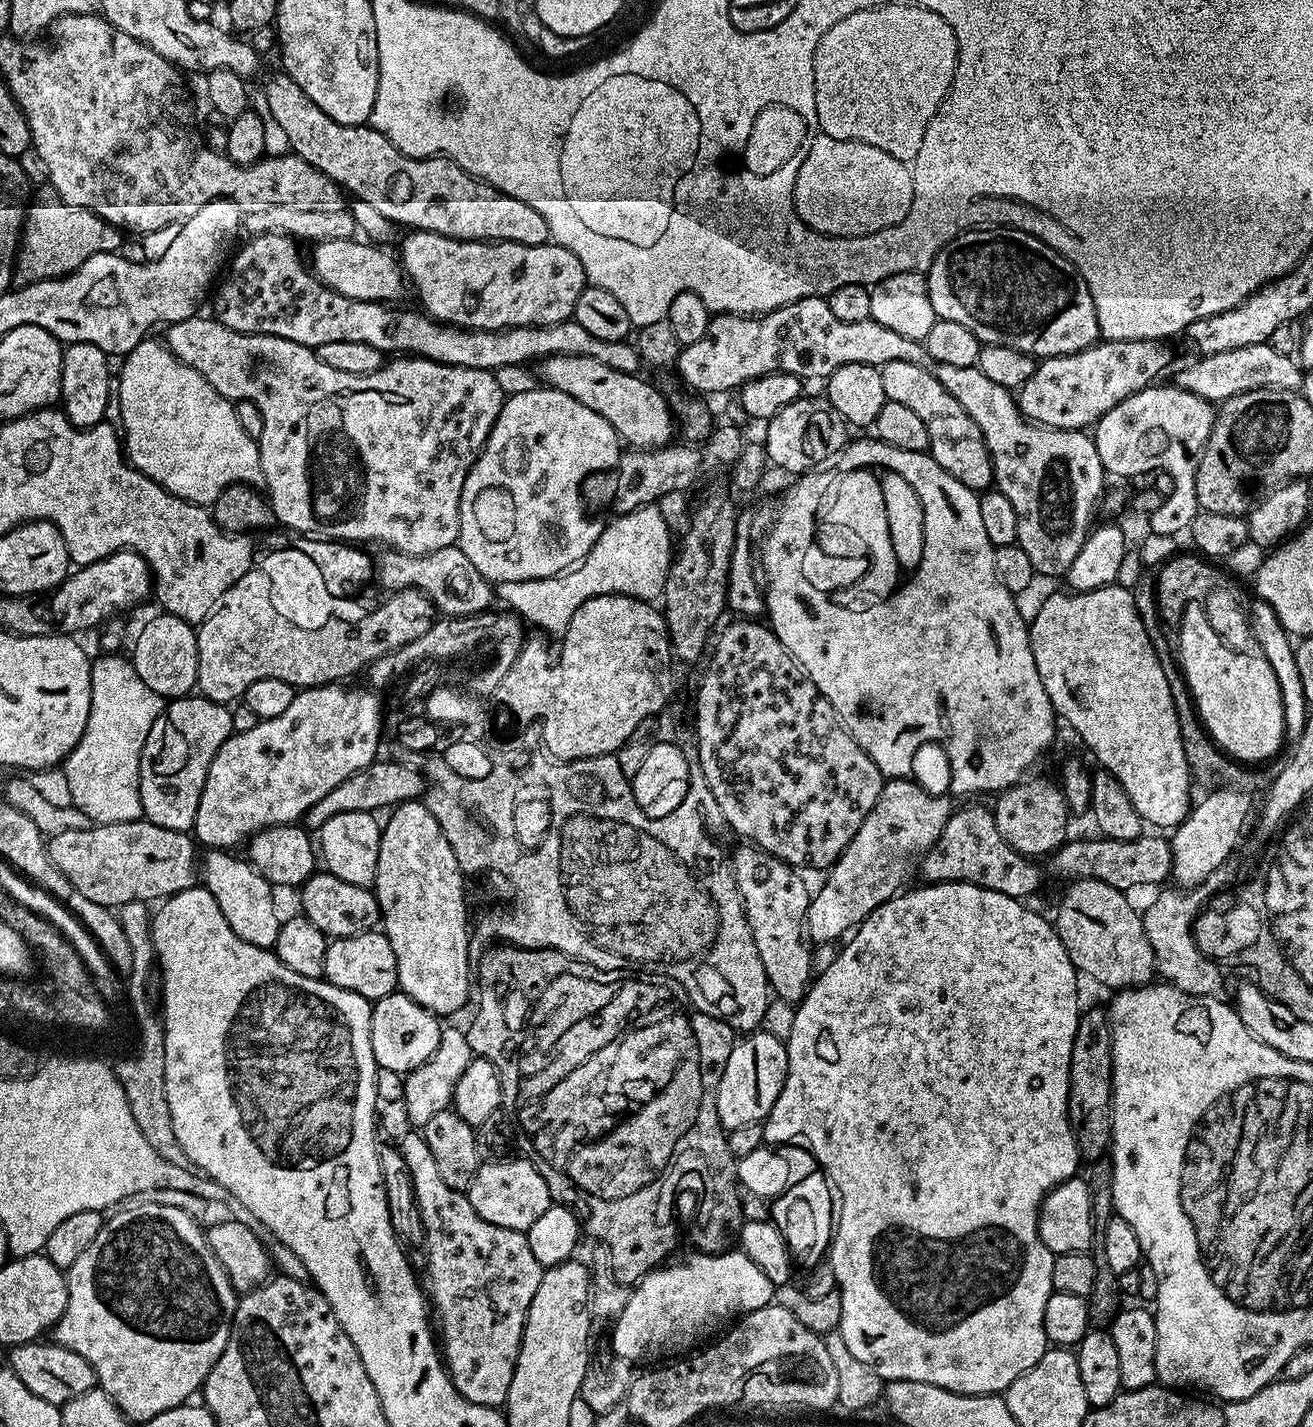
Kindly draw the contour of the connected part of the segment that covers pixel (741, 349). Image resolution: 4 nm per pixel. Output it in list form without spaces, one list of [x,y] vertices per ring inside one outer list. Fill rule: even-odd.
[[[822,296],[802,298],[798,302],[790,302],[764,316],[729,316],[727,314],[713,315],[712,321],[706,326],[706,334],[698,338],[698,342],[681,347],[680,357],[676,359],[675,371],[680,371],[680,380],[685,389],[696,394],[704,392],[728,392],[739,390],[744,384],[760,376],[773,372],[789,372],[799,376],[802,381],[815,377],[829,376],[838,370],[838,366],[847,364],[874,364],[886,362],[914,362],[922,366],[942,386],[946,386],[946,394],[952,395],[962,405],[962,410],[974,418],[978,430],[982,430],[986,446],[992,458],[992,474],[995,487],[1010,503],[1014,505],[1014,514],[1018,514],[1018,534],[1016,543],[1026,550],[1034,570],[1041,577],[1063,577],[1070,570],[1074,558],[1082,550],[1090,529],[1093,527],[1092,511],[1098,508],[1105,495],[1104,480],[1106,473],[1098,458],[1095,439],[1087,431],[1075,428],[1047,428],[1034,424],[1020,412],[1017,397],[1006,386],[998,386],[998,382],[990,382],[980,367],[950,366],[950,362],[935,360],[921,341],[905,338],[887,326],[882,326],[873,320],[866,322],[842,322],[834,318],[827,299]]]

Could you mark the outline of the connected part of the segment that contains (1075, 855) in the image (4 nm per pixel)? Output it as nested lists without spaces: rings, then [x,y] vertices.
[[[1152,834],[1156,836],[1137,835],[1135,840],[1109,840],[1107,838],[1095,838],[1096,840],[1075,840],[1069,838],[1065,840],[1061,848],[1051,853],[1050,859],[1047,861],[1048,868],[1056,876],[1061,876],[1064,882],[1073,880],[1101,880],[1110,886],[1121,890],[1129,890],[1128,888],[1136,888],[1139,884],[1156,884],[1160,886],[1167,881],[1172,874],[1172,846],[1167,839],[1164,840],[1163,835]]]

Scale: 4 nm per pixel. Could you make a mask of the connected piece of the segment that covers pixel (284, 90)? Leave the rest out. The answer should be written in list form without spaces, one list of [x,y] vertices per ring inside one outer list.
[[[283,70],[277,72],[277,76],[270,77],[262,84],[262,89],[274,119],[282,126],[289,138],[291,155],[302,158],[310,162],[310,166],[322,170],[322,174],[326,174],[326,178],[330,178],[339,188],[343,188],[349,197],[356,197],[367,205],[374,206],[386,219],[397,226],[405,224],[405,229],[408,230],[433,232],[455,240],[487,240],[489,242],[509,240],[522,246],[549,243],[546,218],[542,218],[542,214],[538,214],[534,206],[526,206],[526,202],[518,198],[510,198],[510,194],[500,192],[485,180],[476,179],[466,170],[462,170],[462,166],[447,160],[445,156],[423,158],[407,156],[398,150],[398,146],[394,146],[394,142],[390,142],[390,138],[386,138],[368,124],[334,122],[334,118],[330,118],[322,110],[318,110],[314,102],[310,102],[306,90],[302,90],[298,82],[288,77],[287,72]]]

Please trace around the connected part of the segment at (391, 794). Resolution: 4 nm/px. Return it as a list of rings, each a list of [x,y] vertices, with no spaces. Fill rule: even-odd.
[[[396,758],[377,759],[369,768],[358,770],[358,774],[350,774],[342,786],[330,790],[322,802],[314,802],[310,810],[304,815],[302,824],[305,829],[318,830],[334,814],[350,814],[351,812],[379,813],[379,808],[391,810],[398,804],[410,800],[420,800],[425,794],[426,779],[423,771],[412,768],[408,764],[400,763]]]

